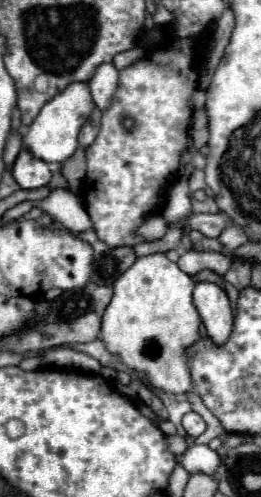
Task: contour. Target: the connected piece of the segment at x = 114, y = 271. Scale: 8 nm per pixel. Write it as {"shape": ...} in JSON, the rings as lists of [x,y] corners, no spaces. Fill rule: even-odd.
{"shape":[[[116,247],[116,249],[106,251],[98,259],[102,261],[94,263],[92,283],[94,285],[112,285],[114,279],[118,279],[118,275],[122,275],[136,261],[136,255],[132,247]]]}

